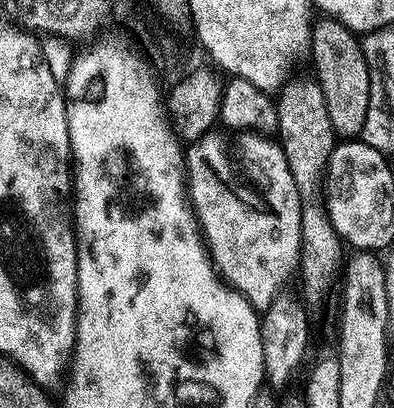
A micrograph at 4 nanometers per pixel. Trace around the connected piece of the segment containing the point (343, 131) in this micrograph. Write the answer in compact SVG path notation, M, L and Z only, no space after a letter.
M321 18L313 25L313 37L309 45L313 68L317 71L315 79L323 90L323 98L327 102L327 118L331 118L333 133L345 142L360 137L371 115L371 78L360 39L339 21Z

